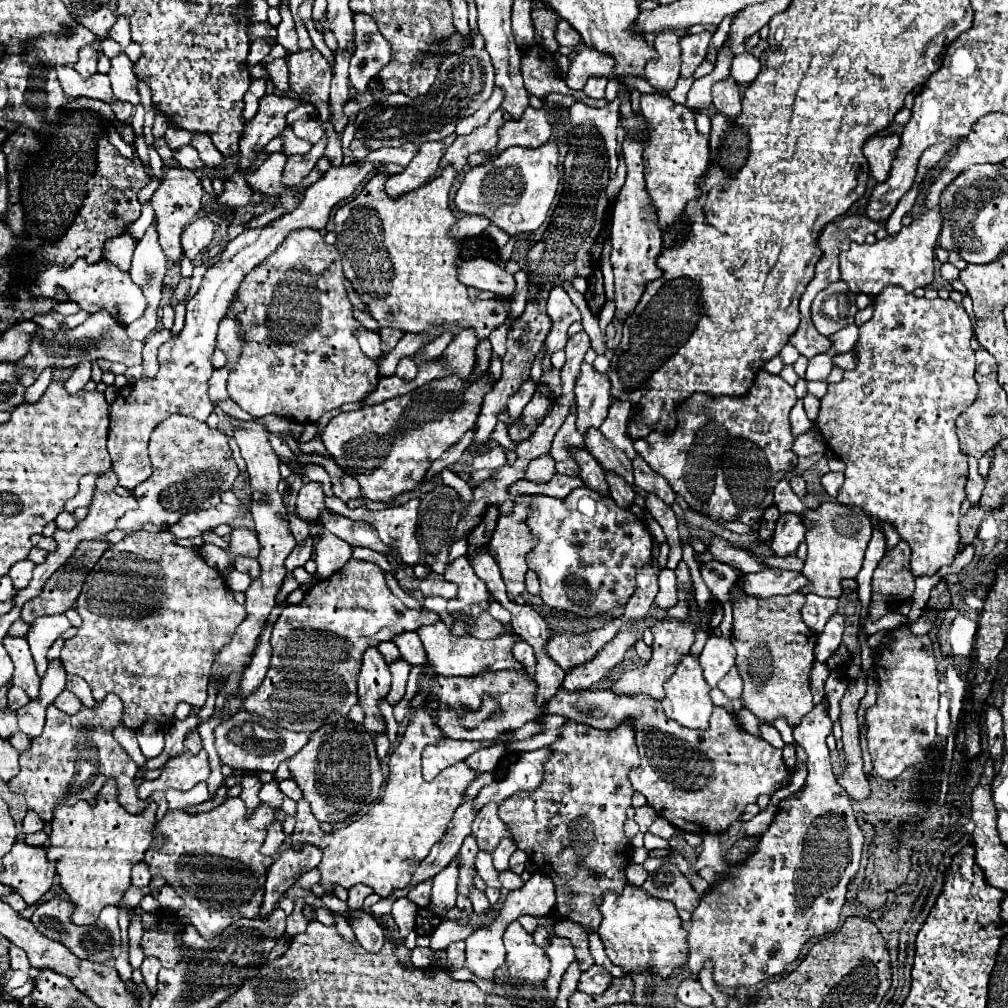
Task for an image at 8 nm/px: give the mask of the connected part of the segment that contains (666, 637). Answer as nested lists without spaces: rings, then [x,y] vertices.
[[[662,619],[658,621],[654,627],[652,627],[652,633],[654,633],[654,643],[652,643],[652,659],[646,663],[646,665],[640,665],[640,667],[634,667],[630,671],[624,671],[620,675],[620,679],[614,681],[612,685],[612,693],[618,693],[618,695],[638,695],[638,693],[644,693],[652,699],[658,699],[662,701],[664,699],[664,689],[662,689],[662,683],[672,675],[672,671],[676,669],[676,663],[680,663],[682,655],[686,655],[694,643],[694,625],[690,619],[686,619],[684,623],[678,623],[674,619]]]

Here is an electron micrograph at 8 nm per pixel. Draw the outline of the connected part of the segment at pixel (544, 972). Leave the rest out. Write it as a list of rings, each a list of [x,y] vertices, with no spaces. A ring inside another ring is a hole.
[[[512,921],[504,933],[506,945],[506,969],[512,979],[526,983],[544,983],[550,977],[550,959],[546,951],[534,943],[532,933],[528,933],[518,921]]]

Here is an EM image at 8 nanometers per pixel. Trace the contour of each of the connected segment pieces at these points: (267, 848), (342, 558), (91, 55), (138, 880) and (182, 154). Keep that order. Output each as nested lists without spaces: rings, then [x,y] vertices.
[[[272,823],[272,825],[268,825],[268,837],[266,837],[266,841],[264,841],[260,851],[264,855],[274,855],[280,849],[280,845],[284,843],[284,839],[286,839],[286,835],[282,831],[282,825],[280,823]]]
[[[322,531],[322,535],[318,537],[318,543],[314,547],[314,561],[318,565],[316,575],[322,577],[332,577],[340,567],[344,567],[344,563],[352,557],[352,547],[338,539],[336,535],[332,535],[330,531]]]
[[[90,45],[82,47],[80,53],[78,53],[78,61],[74,65],[74,69],[82,75],[82,77],[90,77],[96,73],[96,63],[98,63],[98,57],[102,55],[102,51],[96,51],[92,49]]]
[[[138,863],[138,865],[132,869],[132,885],[134,885],[134,887],[138,887],[138,889],[148,887],[150,879],[152,879],[152,877],[150,877],[150,873],[148,873],[146,863]]]
[[[184,145],[174,157],[178,159],[178,163],[180,163],[182,167],[192,169],[192,171],[198,171],[198,173],[202,173],[204,167],[206,167],[206,165],[202,163],[202,159],[198,157],[198,151],[196,151],[192,145]]]

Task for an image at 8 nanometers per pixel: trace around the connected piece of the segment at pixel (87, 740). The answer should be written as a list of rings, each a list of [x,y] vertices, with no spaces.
[[[108,693],[104,703],[94,703],[94,707],[80,707],[78,713],[68,715],[54,705],[46,709],[46,725],[40,737],[32,739],[28,751],[20,753],[20,773],[10,779],[10,787],[16,787],[26,797],[26,803],[32,811],[40,815],[42,821],[52,821],[52,809],[58,801],[70,799],[76,803],[80,799],[94,799],[102,785],[114,777],[118,781],[118,801],[130,813],[144,811],[151,802],[158,805],[157,821],[167,812],[168,802],[163,792],[156,791],[147,800],[138,799],[136,773],[138,765],[128,757],[122,745],[114,739],[112,731],[122,723],[122,701]]]

